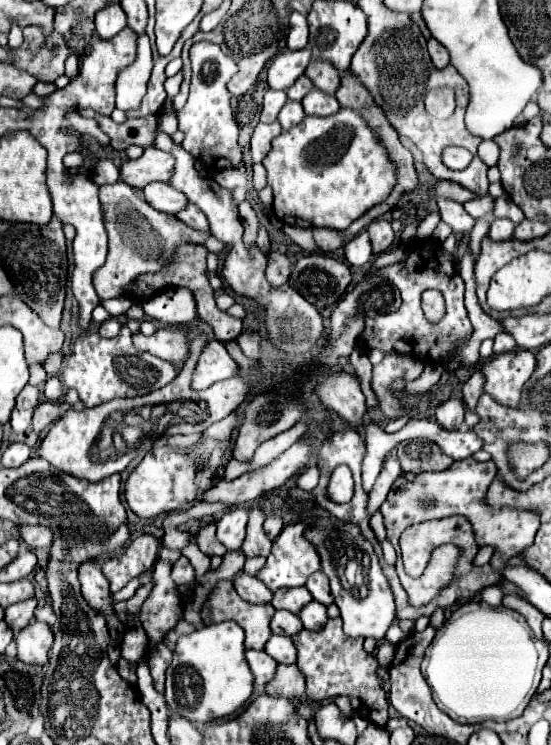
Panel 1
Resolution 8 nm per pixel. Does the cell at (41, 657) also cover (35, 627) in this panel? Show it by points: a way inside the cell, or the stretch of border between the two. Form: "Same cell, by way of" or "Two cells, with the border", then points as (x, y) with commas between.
Same cell, by way of (37, 642)

